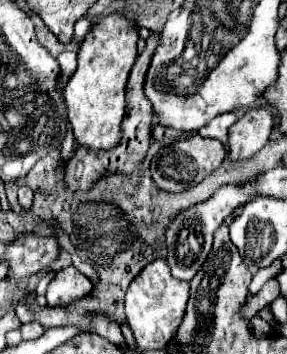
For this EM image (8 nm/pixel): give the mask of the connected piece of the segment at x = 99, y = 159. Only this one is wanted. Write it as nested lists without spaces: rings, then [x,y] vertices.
[[[150,33],[150,37],[146,39],[146,47],[144,51],[138,55],[132,71],[130,71],[130,77],[128,77],[128,83],[126,83],[126,119],[124,119],[124,139],[120,141],[120,145],[116,145],[114,149],[108,149],[108,151],[92,151],[92,149],[86,149],[86,147],[78,147],[76,149],[76,155],[70,159],[68,163],[68,169],[66,169],[66,179],[68,179],[68,189],[70,191],[86,191],[92,187],[92,183],[96,183],[96,179],[102,179],[104,175],[108,173],[130,173],[134,171],[140,161],[146,157],[146,151],[150,147],[150,141],[152,141],[152,121],[154,121],[154,115],[152,115],[152,109],[150,109],[150,103],[146,99],[144,93],[144,75],[148,71],[148,65],[150,65],[150,59],[158,47],[158,41],[160,37]]]

